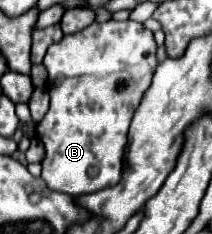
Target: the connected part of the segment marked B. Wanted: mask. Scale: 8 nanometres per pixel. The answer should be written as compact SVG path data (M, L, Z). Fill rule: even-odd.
M107 20L103 24L93 22L89 28L63 36L59 42L51 44L43 64L49 70L51 106L45 118L37 124L37 136L47 152L45 160L41 162L41 178L45 180L49 190L63 192L75 198L115 186L121 180L131 118L147 88L151 86L151 78L159 64L153 32L135 20Z

